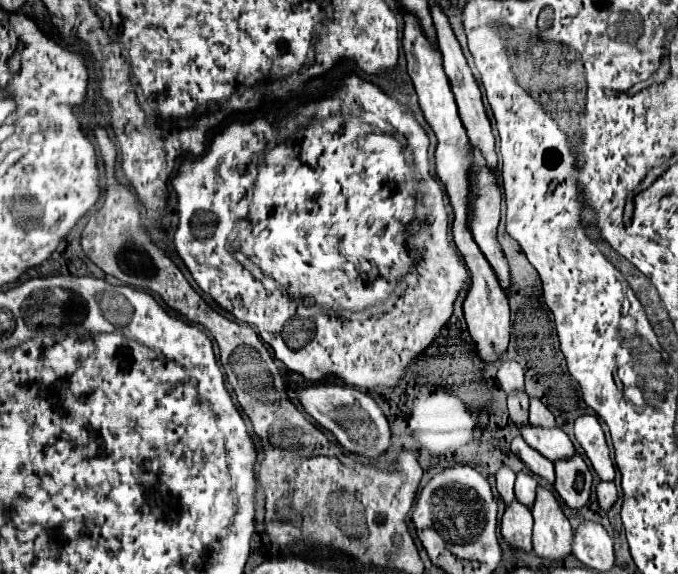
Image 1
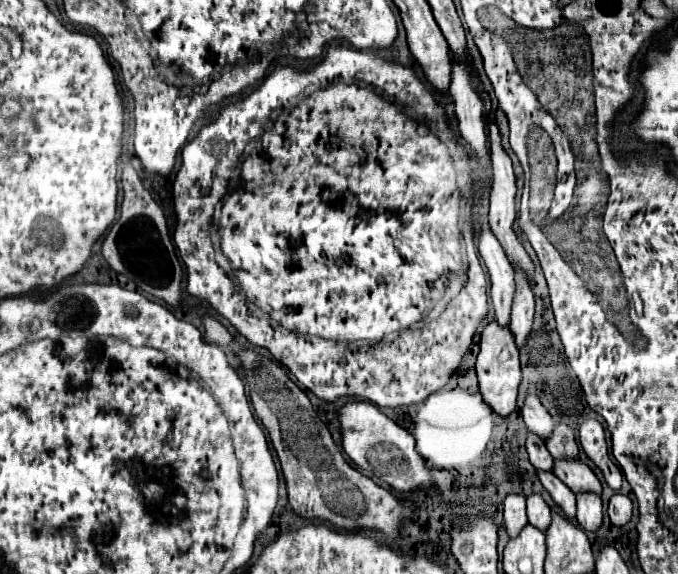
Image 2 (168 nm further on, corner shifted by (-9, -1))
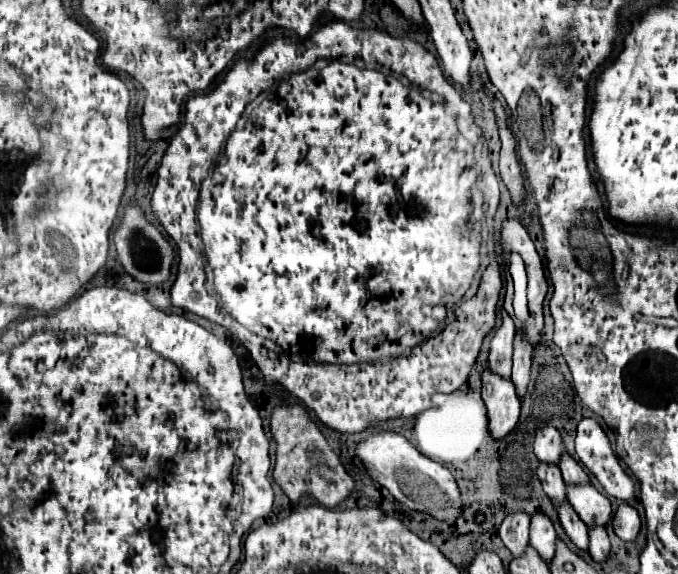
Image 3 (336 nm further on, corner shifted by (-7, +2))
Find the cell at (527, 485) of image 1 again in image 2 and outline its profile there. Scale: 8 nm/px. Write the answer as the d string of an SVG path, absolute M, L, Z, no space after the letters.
M532 493L528 497L528 521L532 527L540 529L542 533L546 533L546 529L550 527L550 507L544 503L544 499L538 493Z

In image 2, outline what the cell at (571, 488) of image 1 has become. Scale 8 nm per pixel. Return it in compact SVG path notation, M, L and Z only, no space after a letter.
M578 495L578 525L596 533L602 527L602 501L596 495Z

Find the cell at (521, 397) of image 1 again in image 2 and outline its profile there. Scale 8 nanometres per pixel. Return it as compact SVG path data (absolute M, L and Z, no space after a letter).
M528 433L526 449L528 449L528 455L530 455L530 463L536 467L536 471L546 471L546 473L554 471L554 457L548 453L542 439Z

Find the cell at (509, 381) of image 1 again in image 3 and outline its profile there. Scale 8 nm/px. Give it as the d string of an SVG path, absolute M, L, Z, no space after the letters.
M540 426L534 434L534 454L538 456L540 462L550 462L558 464L560 454L562 454L562 438L560 432L554 426Z

